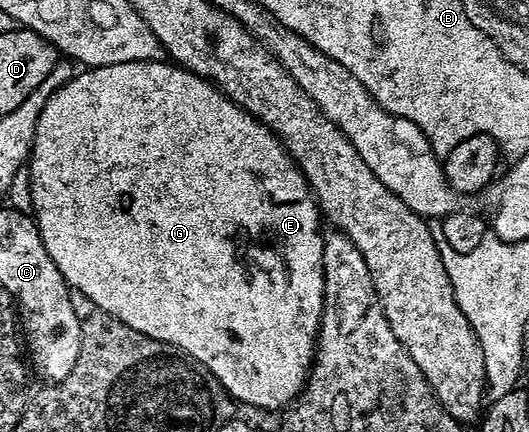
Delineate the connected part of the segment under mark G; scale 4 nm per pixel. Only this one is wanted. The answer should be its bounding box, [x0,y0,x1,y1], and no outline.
[28,60,315,410]

